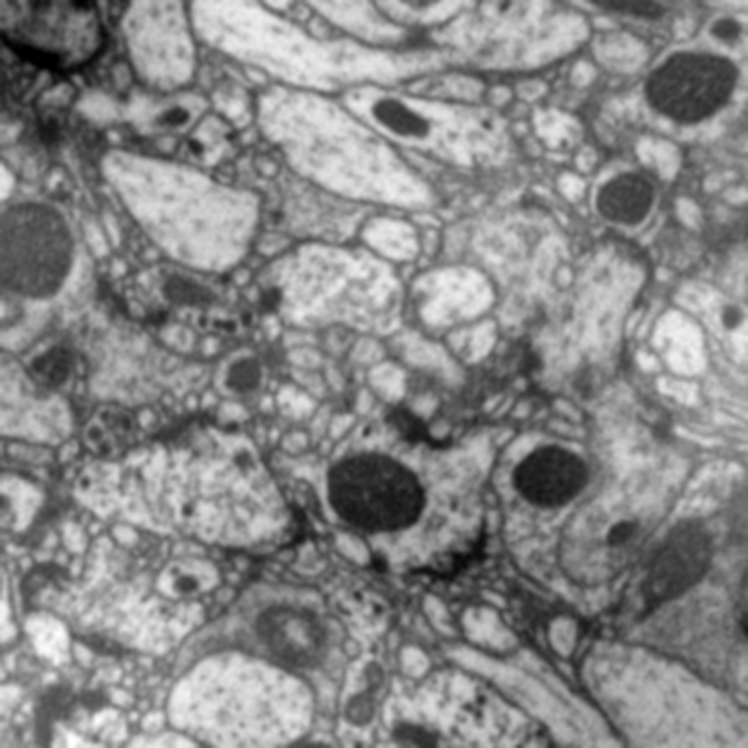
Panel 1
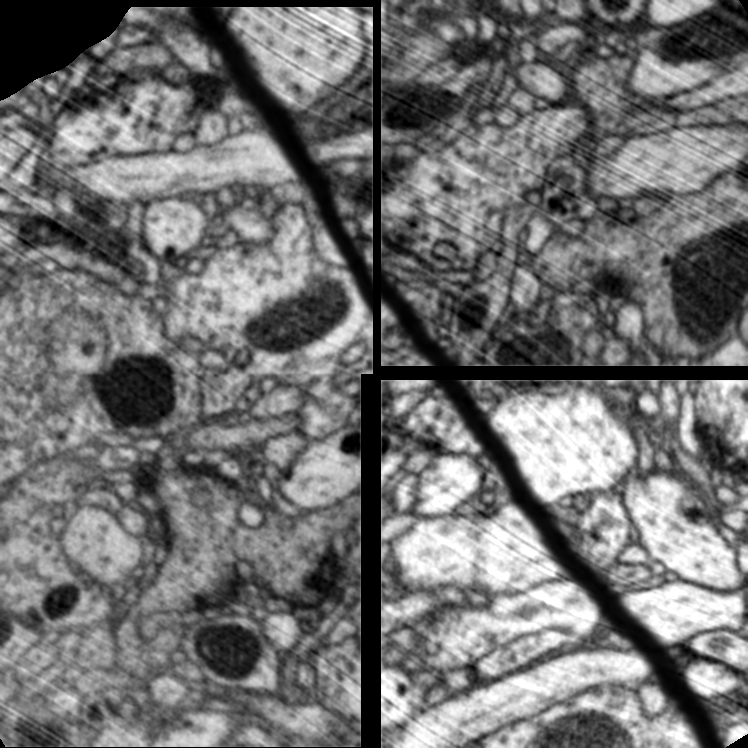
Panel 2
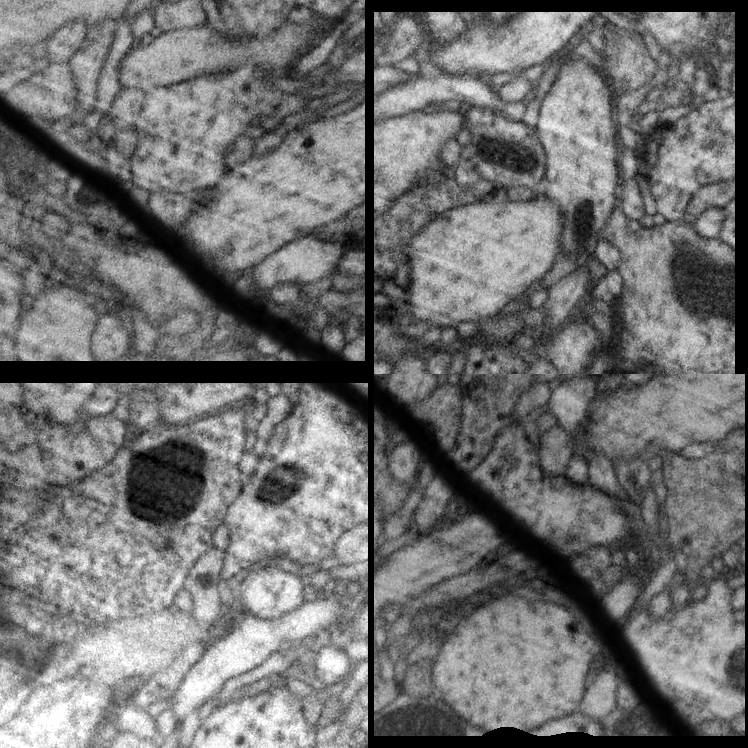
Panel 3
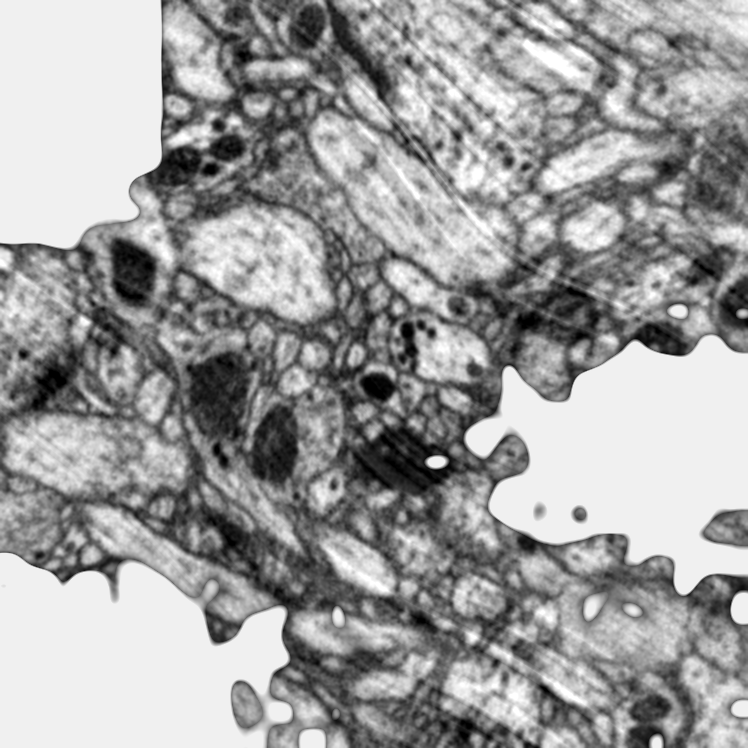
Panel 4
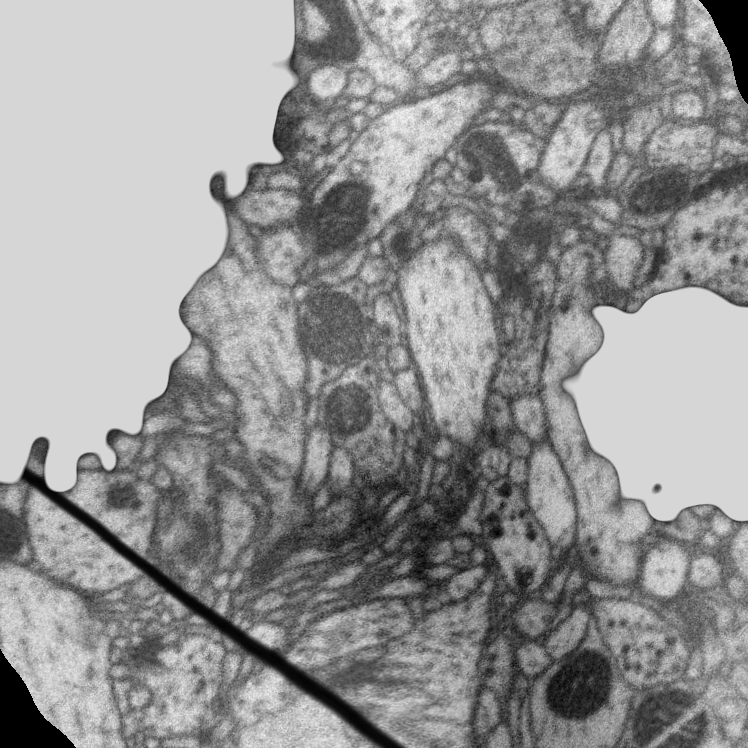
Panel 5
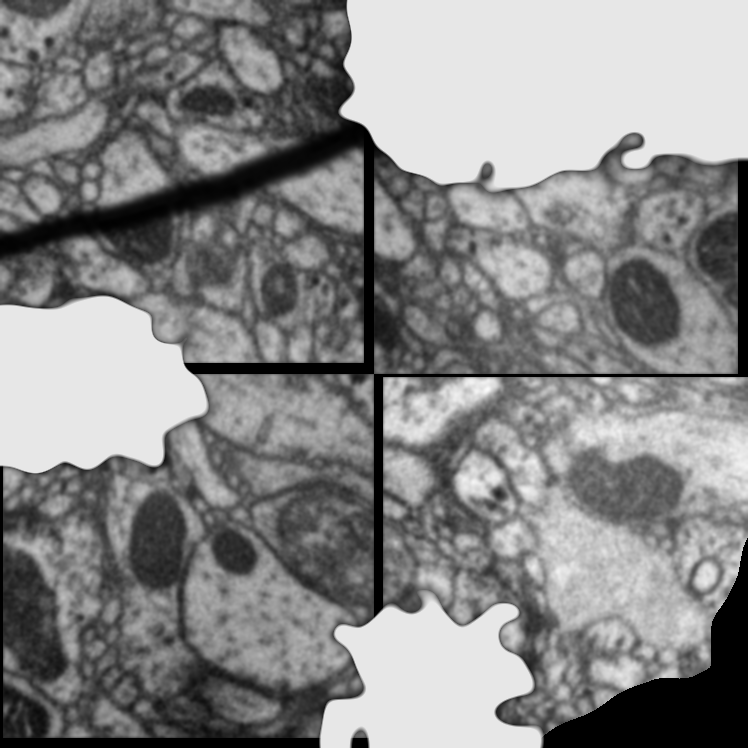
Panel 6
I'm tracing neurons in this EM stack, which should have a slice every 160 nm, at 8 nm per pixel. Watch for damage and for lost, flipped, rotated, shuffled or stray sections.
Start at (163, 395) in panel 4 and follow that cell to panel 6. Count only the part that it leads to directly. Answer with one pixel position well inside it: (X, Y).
(100, 272)

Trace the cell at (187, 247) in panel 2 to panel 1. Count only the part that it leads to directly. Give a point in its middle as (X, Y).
(481, 624)

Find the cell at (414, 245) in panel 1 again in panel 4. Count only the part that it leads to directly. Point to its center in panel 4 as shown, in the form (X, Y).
(419, 291)

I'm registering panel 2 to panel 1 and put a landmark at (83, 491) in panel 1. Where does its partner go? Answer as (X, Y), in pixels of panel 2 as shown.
(577, 125)

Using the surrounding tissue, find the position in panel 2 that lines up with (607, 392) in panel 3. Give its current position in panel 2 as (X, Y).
(571, 226)

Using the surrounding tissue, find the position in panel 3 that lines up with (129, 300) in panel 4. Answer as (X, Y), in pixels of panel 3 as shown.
(577, 296)

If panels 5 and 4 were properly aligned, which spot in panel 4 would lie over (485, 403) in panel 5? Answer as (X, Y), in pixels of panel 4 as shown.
(356, 290)

